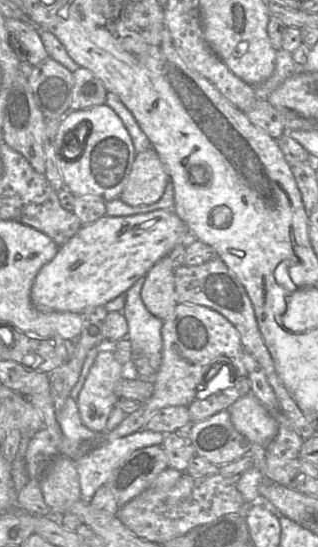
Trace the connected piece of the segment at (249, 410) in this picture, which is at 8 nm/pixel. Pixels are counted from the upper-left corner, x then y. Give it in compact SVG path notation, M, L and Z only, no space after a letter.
M253 394L241 397L228 410L234 428L251 444L265 447L277 435L276 419Z

